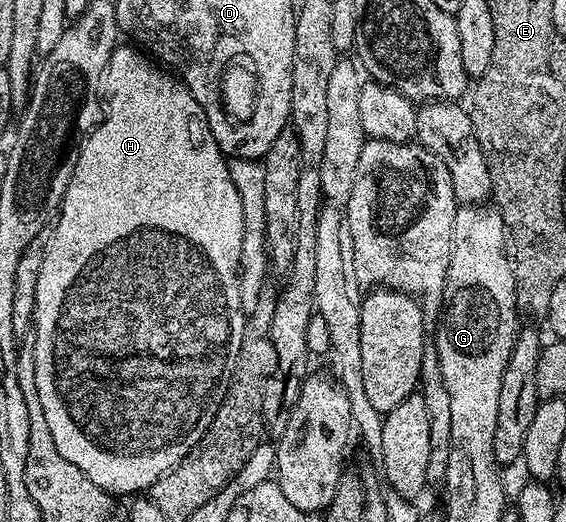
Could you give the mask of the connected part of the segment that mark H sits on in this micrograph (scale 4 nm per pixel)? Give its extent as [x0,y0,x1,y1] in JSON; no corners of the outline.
[32,43,246,495]

